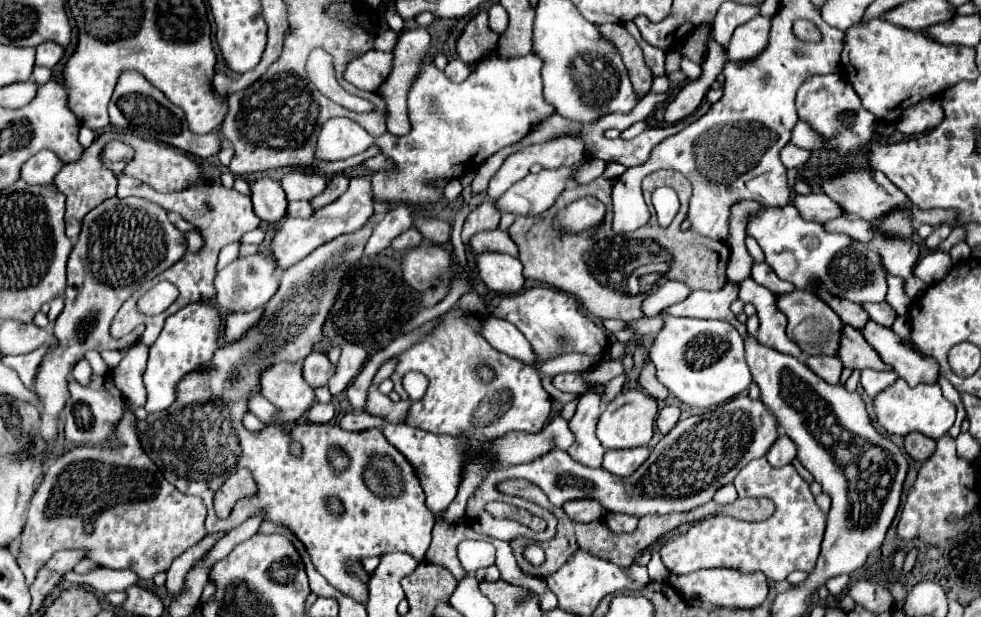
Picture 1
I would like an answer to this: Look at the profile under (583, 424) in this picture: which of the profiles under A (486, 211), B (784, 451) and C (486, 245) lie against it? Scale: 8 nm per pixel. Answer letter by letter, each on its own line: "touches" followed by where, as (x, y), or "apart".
A: apart
B: apart
C: apart

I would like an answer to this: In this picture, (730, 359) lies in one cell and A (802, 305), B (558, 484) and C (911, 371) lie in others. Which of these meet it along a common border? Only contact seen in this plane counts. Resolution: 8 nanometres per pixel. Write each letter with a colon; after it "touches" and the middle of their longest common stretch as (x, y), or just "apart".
A: apart
B: touches (723, 402)
C: apart

